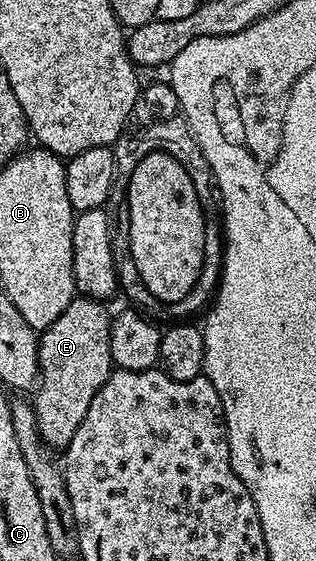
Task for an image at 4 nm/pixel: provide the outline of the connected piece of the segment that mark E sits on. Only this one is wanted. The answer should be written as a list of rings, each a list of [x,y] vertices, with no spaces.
[[[76,295],[74,300],[65,306],[65,314],[57,318],[49,327],[38,333],[39,338],[39,379],[34,389],[35,421],[33,427],[39,433],[40,440],[48,449],[66,450],[69,442],[73,442],[73,434],[77,434],[77,426],[85,422],[85,413],[93,403],[97,390],[105,386],[111,377],[111,322],[112,313],[107,313],[108,305],[102,300],[94,300],[88,296]]]

